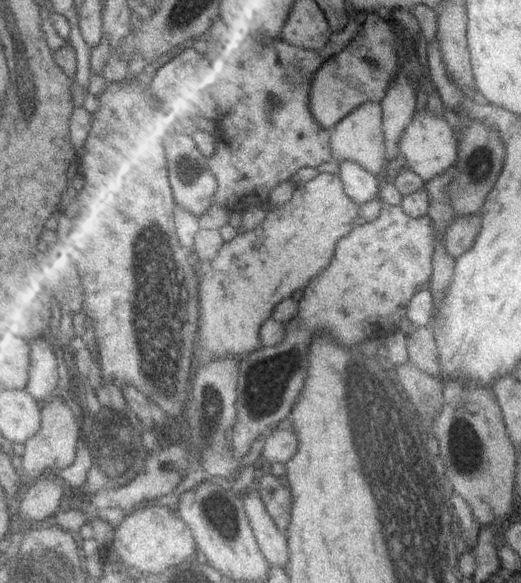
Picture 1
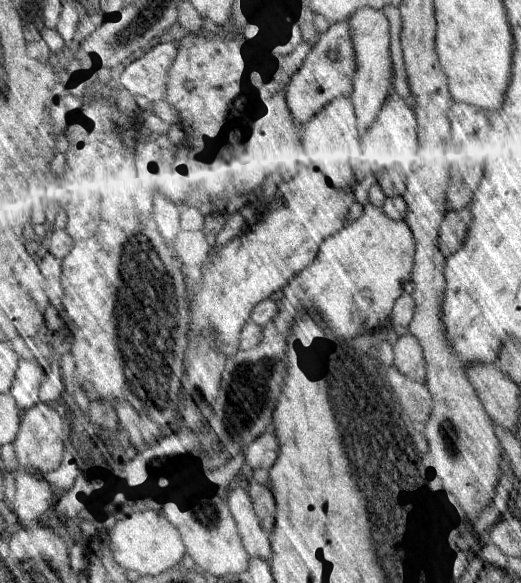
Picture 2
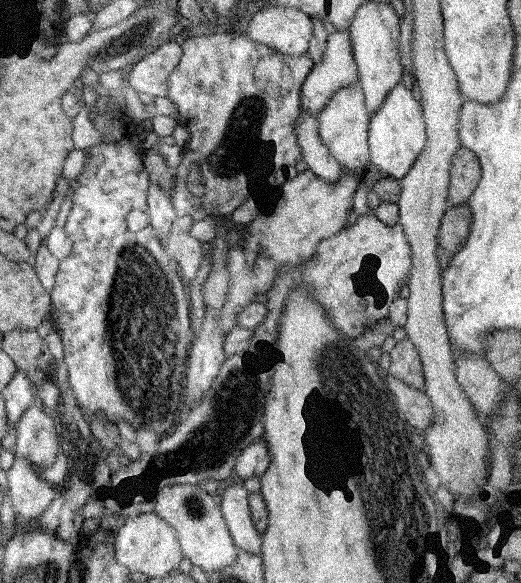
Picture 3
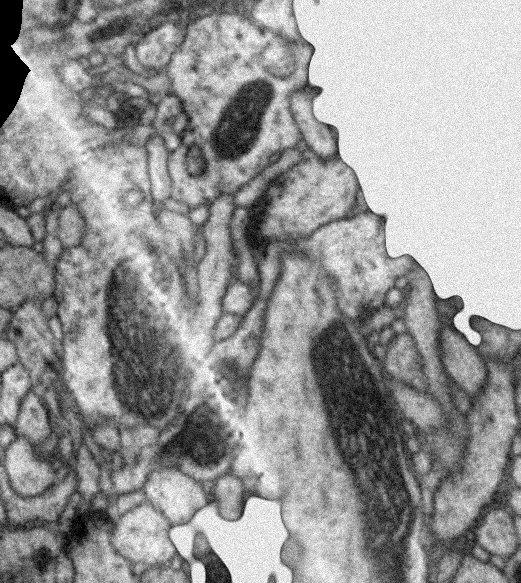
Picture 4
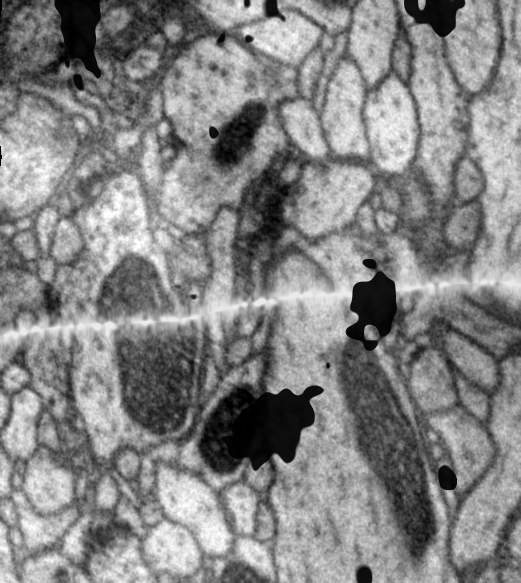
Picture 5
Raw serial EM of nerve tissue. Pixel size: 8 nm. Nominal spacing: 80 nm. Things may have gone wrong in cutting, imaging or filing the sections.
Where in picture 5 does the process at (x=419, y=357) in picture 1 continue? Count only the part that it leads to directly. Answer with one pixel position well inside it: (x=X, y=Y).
(x=431, y=383)

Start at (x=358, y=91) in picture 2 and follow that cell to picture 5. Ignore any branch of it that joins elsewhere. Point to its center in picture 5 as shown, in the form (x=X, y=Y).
(x=375, y=23)

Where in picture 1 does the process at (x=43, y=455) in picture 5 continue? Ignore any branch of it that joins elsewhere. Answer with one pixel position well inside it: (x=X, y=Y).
(x=43, y=500)

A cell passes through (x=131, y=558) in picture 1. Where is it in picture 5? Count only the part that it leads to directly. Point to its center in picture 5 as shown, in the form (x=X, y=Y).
(x=171, y=549)

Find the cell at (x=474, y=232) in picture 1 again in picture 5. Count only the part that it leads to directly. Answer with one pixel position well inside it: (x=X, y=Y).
(x=461, y=225)

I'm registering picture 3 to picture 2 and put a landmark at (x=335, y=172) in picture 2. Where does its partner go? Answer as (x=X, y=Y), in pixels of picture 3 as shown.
(x=328, y=176)

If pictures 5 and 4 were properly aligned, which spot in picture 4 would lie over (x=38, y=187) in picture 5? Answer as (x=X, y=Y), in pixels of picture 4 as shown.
(x=53, y=171)

